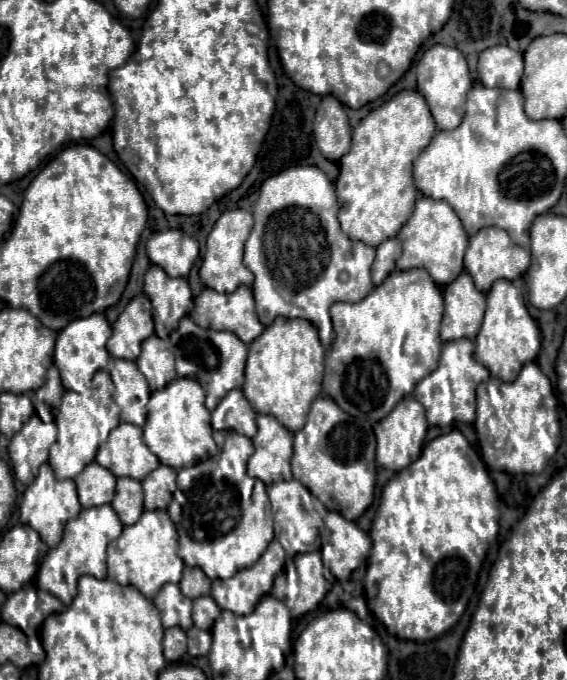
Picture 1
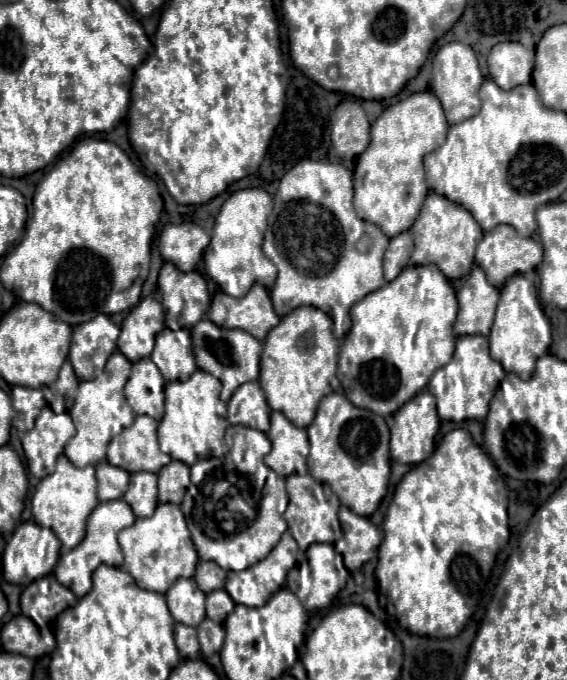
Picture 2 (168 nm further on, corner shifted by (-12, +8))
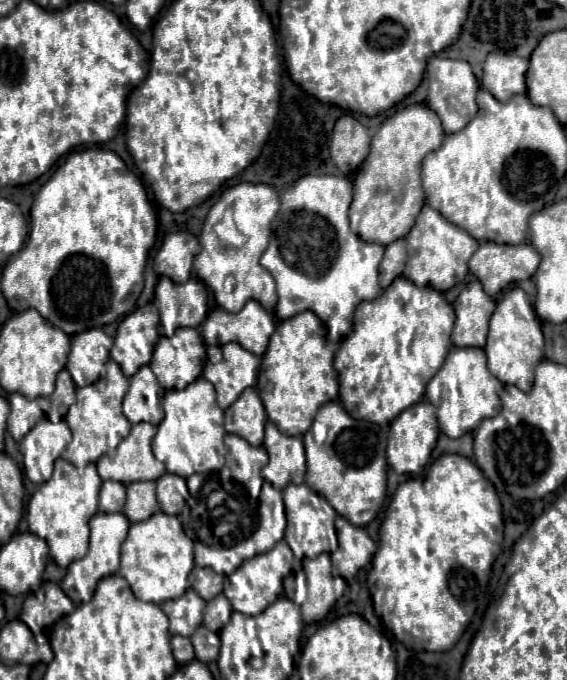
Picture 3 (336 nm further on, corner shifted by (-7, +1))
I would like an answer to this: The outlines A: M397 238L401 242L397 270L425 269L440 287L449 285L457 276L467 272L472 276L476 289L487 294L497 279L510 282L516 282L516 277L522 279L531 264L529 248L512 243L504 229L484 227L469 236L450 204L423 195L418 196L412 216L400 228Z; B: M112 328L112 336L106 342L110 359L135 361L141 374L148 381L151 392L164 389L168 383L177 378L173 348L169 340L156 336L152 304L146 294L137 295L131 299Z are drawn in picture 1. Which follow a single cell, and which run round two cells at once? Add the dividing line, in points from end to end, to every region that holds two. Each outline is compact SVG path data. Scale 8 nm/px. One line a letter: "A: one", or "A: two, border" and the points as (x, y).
A: two, border (469, 236), (462, 259), (465, 271)
B: two, border (155, 334), (151, 334), (141, 343), (140, 352), (135, 360)

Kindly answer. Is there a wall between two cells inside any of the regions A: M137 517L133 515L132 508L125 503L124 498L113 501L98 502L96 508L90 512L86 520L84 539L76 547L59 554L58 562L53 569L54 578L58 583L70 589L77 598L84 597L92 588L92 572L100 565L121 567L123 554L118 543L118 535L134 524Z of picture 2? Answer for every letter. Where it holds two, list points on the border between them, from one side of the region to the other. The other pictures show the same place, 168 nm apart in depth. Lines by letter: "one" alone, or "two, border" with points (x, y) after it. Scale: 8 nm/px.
A: one

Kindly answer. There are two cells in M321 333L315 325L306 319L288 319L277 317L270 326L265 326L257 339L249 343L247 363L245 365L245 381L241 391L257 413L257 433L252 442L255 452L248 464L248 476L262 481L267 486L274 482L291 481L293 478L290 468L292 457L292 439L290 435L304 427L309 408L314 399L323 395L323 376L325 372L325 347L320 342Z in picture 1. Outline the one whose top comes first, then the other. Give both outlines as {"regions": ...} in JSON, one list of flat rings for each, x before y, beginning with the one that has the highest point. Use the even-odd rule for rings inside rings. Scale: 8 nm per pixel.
{"regions":[[[277,317,270,326,265,326,257,339,247,345,245,381,241,391,254,412,273,415,291,434,304,427,311,404,323,395,326,350,320,337,321,333,315,325,306,319]],[[257,414,256,424,257,433,252,438,255,452,247,464,248,476,267,486,274,482,291,481,291,432,273,415]]]}

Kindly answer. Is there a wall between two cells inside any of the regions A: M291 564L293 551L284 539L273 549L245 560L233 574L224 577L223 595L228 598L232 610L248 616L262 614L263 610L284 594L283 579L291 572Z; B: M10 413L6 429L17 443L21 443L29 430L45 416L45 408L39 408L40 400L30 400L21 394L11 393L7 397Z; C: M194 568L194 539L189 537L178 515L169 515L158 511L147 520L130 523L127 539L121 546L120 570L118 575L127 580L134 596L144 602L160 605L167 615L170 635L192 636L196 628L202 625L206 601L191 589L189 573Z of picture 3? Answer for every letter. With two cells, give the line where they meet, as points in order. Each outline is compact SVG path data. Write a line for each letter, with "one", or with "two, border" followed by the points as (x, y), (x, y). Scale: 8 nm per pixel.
A: one
B: one
C: two, border (189, 586), (182, 594), (174, 598), (168, 598), (159, 604)

